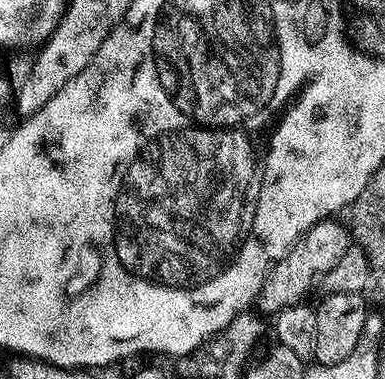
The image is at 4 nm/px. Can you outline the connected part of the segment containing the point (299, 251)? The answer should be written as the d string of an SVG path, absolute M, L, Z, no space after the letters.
M330 217L316 223L311 229L307 229L289 247L287 254L279 259L270 268L265 276L264 283L258 293L257 305L260 306L260 312L267 315L276 315L287 306L292 306L298 302L311 287L316 279L323 275L335 261L339 259L347 248L351 245L351 236L344 226L337 224L336 218Z

